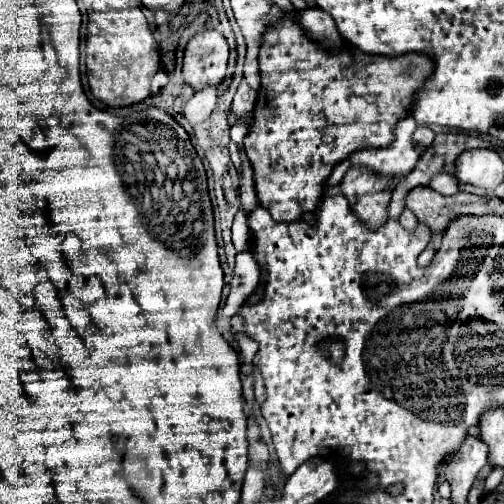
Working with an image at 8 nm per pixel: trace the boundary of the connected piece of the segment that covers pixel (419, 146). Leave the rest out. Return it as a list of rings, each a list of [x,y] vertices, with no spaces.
[[[418,126],[416,132],[412,134],[412,146],[416,152],[424,152],[434,140],[434,132],[428,126]]]

